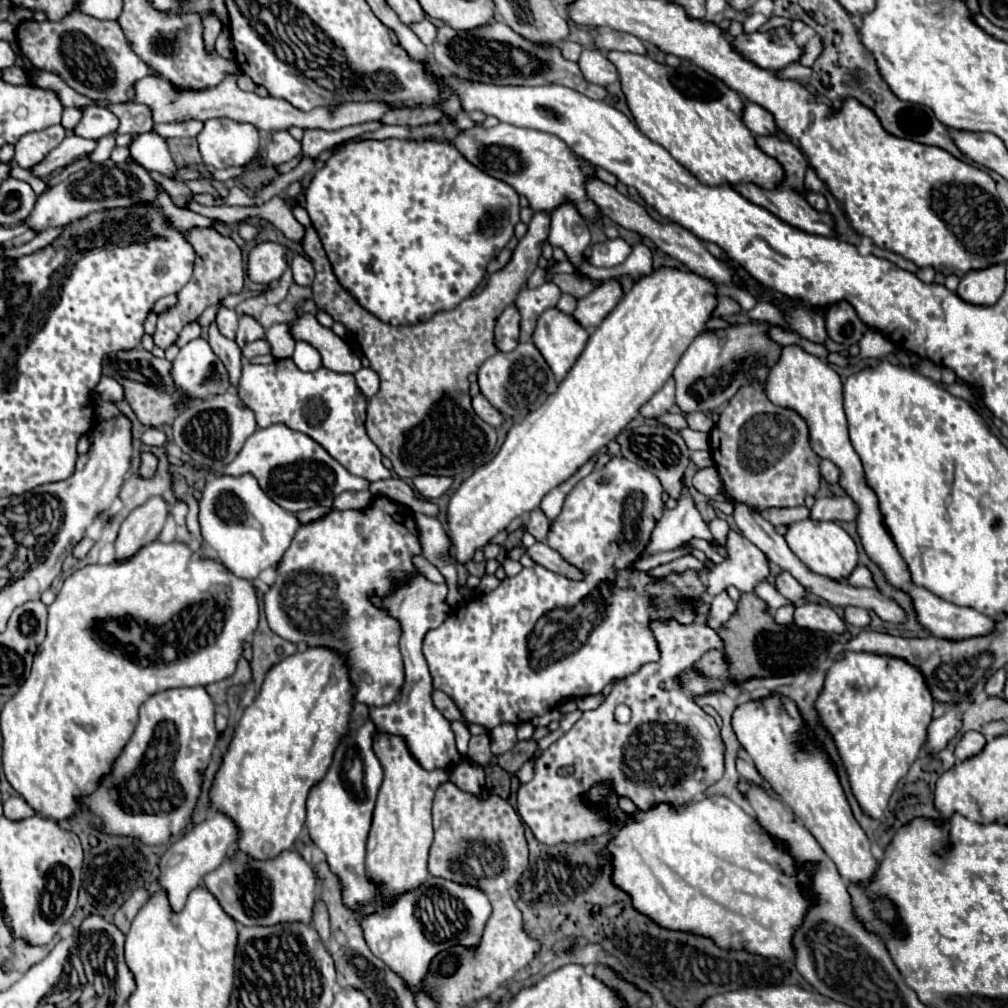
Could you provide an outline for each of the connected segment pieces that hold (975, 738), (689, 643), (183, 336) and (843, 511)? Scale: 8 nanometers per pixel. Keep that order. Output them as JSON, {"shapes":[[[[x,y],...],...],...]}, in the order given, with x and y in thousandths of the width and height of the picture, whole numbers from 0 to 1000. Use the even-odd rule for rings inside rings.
{"shapes":[[[[959,726],[959,728],[953,732],[953,736],[949,738],[947,750],[949,750],[951,754],[961,754],[961,752],[969,750],[969,748],[975,744],[977,738],[979,738],[979,734],[977,734],[975,728],[971,728],[971,726]]],[[[670,615],[664,619],[648,617],[646,625],[652,633],[656,655],[640,659],[632,669],[612,677],[592,704],[578,706],[570,720],[531,754],[527,776],[517,778],[513,806],[535,835],[545,839],[557,835],[568,837],[606,825],[608,815],[604,812],[620,815],[620,808],[612,804],[612,792],[624,792],[632,804],[646,804],[652,796],[676,804],[676,800],[695,792],[717,770],[719,738],[709,714],[693,700],[682,700],[682,692],[674,685],[654,681],[654,677],[666,675],[684,663],[701,645],[715,645],[717,637],[699,619],[676,621]],[[612,698],[626,702],[628,708],[622,718],[614,718],[608,712]],[[596,776],[606,776],[610,786],[596,792],[594,798],[578,794],[584,782]]],[[[189,319],[189,321],[186,321],[182,327],[180,327],[180,331],[178,331],[178,335],[176,335],[176,343],[178,345],[182,345],[186,339],[189,339],[189,337],[193,337],[193,335],[197,335],[199,333],[199,323],[197,323],[197,319]]],[[[813,494],[805,504],[805,516],[848,516],[850,502],[844,494]]]]}

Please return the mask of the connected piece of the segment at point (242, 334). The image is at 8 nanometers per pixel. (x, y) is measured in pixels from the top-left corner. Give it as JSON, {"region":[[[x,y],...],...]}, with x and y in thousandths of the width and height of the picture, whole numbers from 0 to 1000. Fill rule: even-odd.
{"region":[[[237,313],[237,327],[235,327],[235,343],[243,343],[249,337],[259,337],[263,335],[263,325],[251,315],[251,313]]]}

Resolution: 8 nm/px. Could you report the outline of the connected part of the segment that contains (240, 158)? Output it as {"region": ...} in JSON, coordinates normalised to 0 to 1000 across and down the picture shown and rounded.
{"region":[[[229,117],[203,119],[195,133],[201,161],[213,167],[229,167],[245,163],[255,147],[257,133],[251,123],[231,121]]]}

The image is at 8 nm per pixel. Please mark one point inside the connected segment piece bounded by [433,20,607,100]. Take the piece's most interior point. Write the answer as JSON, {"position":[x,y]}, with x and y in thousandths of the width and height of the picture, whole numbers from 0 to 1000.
{"position":[489,53]}

